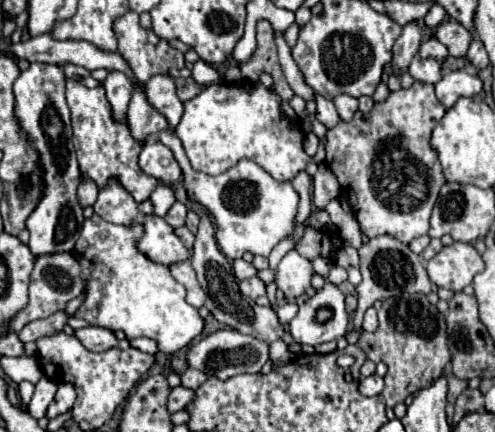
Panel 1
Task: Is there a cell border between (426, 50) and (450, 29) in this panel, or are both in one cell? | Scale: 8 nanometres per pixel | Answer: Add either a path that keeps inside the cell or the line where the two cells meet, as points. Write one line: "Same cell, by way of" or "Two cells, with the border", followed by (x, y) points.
Two cells, with the border (431, 34), (433, 34), (436, 37), (436, 40), (439, 40), (442, 44), (444, 44), (444, 46), (448, 49), (449, 56)

